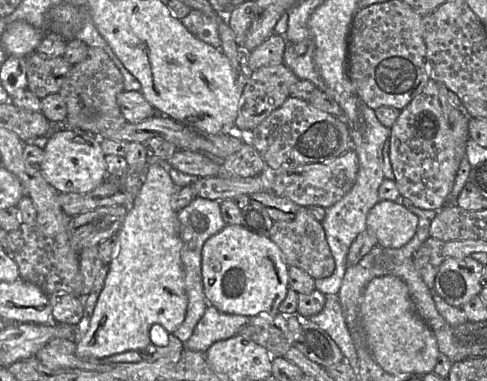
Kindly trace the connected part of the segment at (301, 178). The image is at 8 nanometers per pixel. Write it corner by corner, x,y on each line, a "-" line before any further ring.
349,150
330,163
281,166
278,169
266,166
259,176
269,191
265,193
287,198
299,207
329,208
352,189
356,182
358,169
358,155
355,150

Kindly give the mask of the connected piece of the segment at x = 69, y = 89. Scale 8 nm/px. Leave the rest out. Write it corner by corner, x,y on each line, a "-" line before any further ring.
89,47
87,57
74,64
66,74
58,93
67,106
65,128
94,135
120,128
126,123
117,102
118,94
122,91
124,91
123,77
119,69
101,48

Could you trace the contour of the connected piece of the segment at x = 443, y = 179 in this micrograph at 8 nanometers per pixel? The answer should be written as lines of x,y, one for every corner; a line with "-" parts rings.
429,79
422,91
401,110
389,137
390,162
395,182
403,198
425,210
437,210
449,203
462,160
453,130
443,113
438,83

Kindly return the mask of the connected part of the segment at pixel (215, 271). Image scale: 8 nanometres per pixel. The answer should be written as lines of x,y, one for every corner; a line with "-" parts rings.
241,224
226,225
202,248
201,271
207,303
227,314
275,315
289,289
288,267
281,250
268,236
252,233

